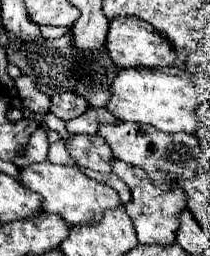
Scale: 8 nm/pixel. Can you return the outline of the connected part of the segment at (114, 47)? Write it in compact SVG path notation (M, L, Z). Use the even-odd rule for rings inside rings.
M121 16L113 18L109 22L109 34L107 34L107 50L113 58L113 62L119 68L159 68L159 66L171 66L175 52L171 44L151 26L135 16Z

